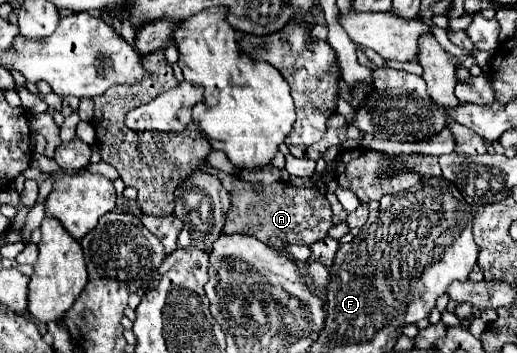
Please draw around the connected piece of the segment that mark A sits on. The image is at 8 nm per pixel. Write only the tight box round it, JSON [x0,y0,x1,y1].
[213,168,333,248]

